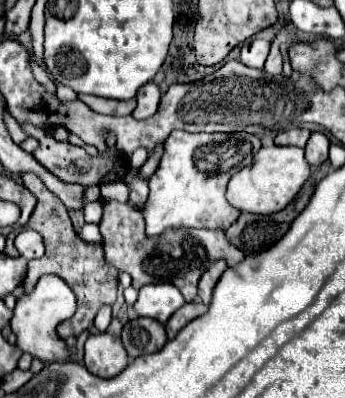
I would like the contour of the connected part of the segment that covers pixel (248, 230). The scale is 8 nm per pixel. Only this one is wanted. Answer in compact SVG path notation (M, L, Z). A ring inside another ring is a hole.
M309 180L305 188L299 192L299 196L281 212L275 212L271 216L257 216L257 214L241 214L239 220L225 232L227 240L233 246L239 246L245 254L255 254L271 248L275 242L283 238L283 234L289 230L291 222L301 214L301 210L307 206L311 190L315 182Z

